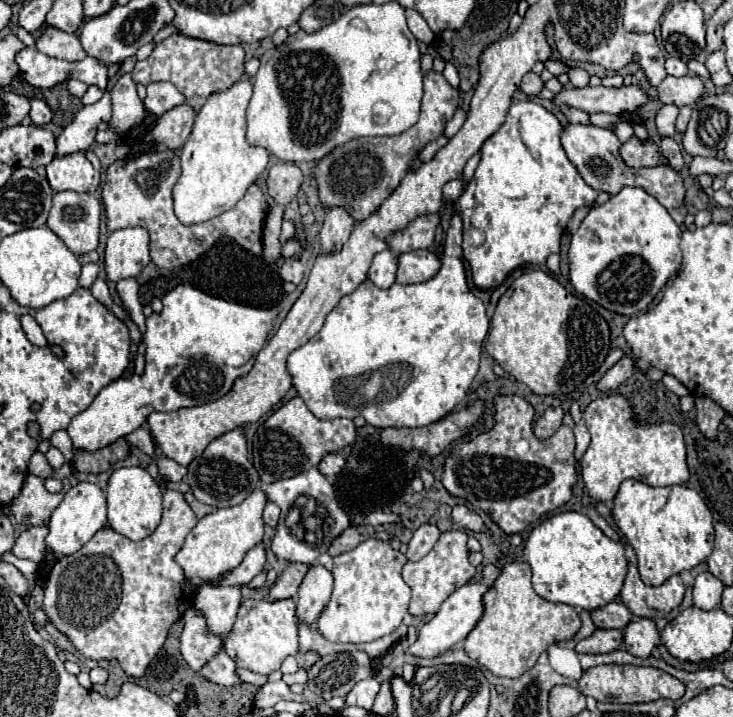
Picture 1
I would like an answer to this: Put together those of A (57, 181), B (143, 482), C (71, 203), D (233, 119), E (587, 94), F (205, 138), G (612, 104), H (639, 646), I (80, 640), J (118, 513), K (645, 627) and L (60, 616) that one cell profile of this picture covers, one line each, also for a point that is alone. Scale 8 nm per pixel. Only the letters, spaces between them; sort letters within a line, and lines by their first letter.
A
B J
C
D F
E G
H K
I L

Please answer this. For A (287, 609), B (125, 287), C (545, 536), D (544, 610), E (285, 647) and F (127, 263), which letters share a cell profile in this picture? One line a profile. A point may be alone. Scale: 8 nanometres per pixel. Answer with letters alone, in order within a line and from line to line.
A E
B
C
D
F

